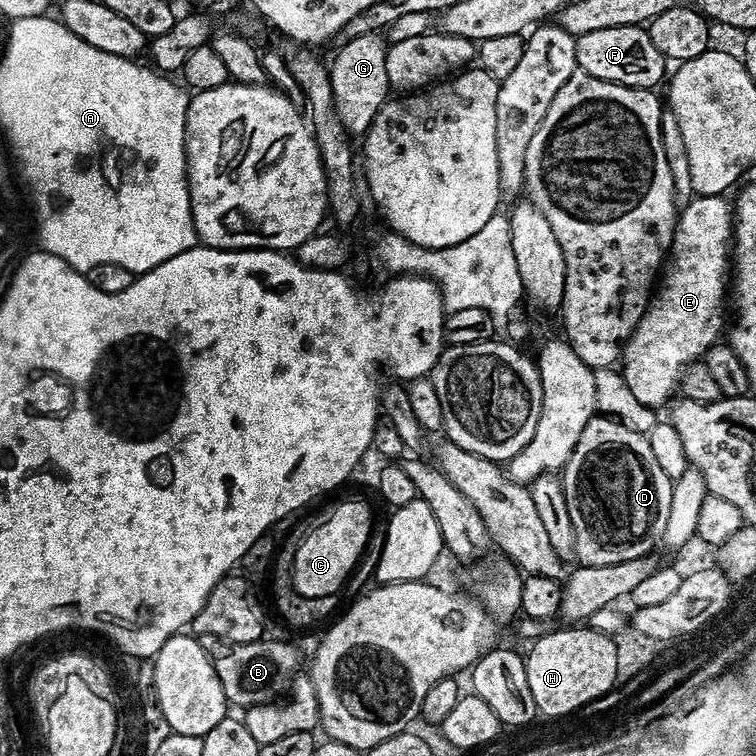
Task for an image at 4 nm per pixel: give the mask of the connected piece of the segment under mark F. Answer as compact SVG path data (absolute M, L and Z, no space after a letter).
M635 24L610 26L610 30L593 30L591 34L577 36L576 66L579 71L606 82L618 82L631 88L655 89L656 83L665 79L666 61L658 46L654 46L647 27Z

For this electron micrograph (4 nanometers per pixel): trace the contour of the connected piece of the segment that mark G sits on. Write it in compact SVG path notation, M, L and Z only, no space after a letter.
M370 32L344 40L341 45L336 57L330 60L328 69L334 90L334 106L338 110L338 118L342 118L342 126L346 126L353 137L360 138L367 133L378 110L382 110L382 106L390 99L386 74L389 41L380 32Z

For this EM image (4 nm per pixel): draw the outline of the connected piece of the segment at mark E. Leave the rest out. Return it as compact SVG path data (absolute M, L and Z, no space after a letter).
M693 195L692 199L679 209L676 233L672 239L666 267L662 272L662 283L655 289L648 309L642 314L634 334L624 345L624 381L626 386L630 386L638 402L642 402L647 408L656 410L659 409L659 404L667 405L679 389L681 374L691 364L703 358L714 345L721 343L725 335L724 295L727 292L729 295L730 292L730 245L734 240L734 208L726 201L724 196Z

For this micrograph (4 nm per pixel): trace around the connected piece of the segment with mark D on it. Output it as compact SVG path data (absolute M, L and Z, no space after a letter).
M603 414L593 416L590 422L586 422L586 430L582 430L570 458L564 464L562 483L566 510L570 512L570 522L574 524L575 559L581 565L610 566L614 562L649 555L652 547L663 537L666 518L670 518L672 480L666 470L658 466L645 433L630 430L619 420Z

